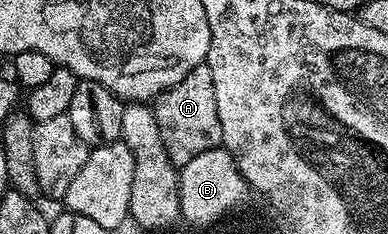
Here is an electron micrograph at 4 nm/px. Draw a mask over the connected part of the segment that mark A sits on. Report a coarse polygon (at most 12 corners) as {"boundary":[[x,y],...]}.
{"boundary":[[207,63],[154,99],[183,167],[224,140]]}

